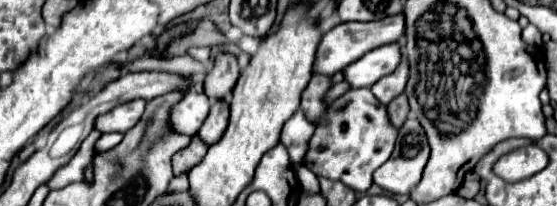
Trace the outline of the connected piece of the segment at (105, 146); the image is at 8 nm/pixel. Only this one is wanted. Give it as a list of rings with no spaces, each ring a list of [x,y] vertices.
[[[102,135],[98,145],[94,147],[94,153],[102,153],[102,151],[110,151],[112,147],[116,147],[122,141],[122,135]]]

